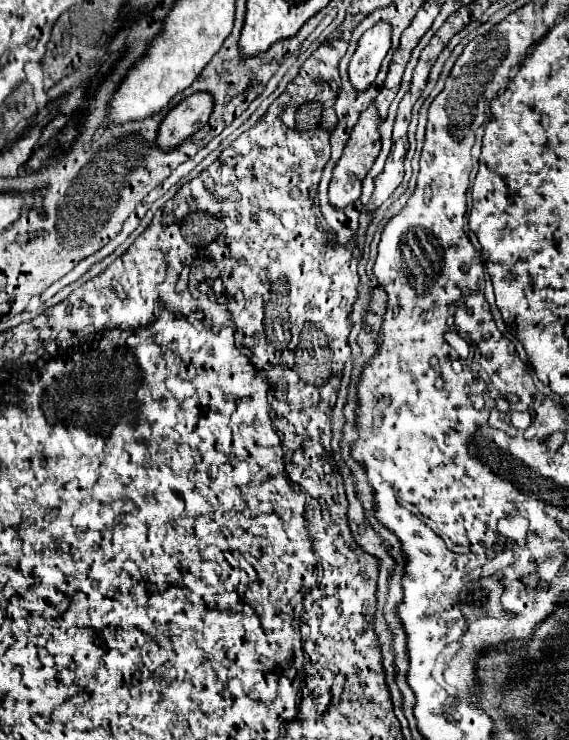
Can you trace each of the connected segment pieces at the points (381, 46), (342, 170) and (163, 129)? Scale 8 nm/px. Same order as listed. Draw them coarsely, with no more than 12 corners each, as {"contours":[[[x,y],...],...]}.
{"contours":[[[376,23],[360,37],[348,67],[358,91],[374,83],[392,29]],[[376,103],[362,111],[328,197],[344,209],[380,153]],[[208,91],[184,97],[164,117],[158,145],[178,141],[208,123]]]}

